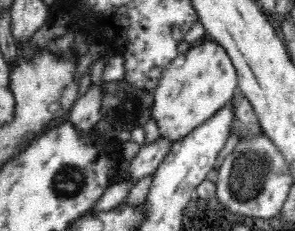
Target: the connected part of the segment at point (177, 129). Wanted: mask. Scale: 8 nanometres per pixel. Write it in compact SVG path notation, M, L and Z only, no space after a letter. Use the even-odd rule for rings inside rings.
M209 39L201 42L201 45L191 46L185 53L179 53L163 70L157 88L155 88L155 101L151 116L157 122L160 135L170 139L173 143L179 142L223 110L232 101L233 95L236 95L237 91L238 75L231 58L223 47Z

